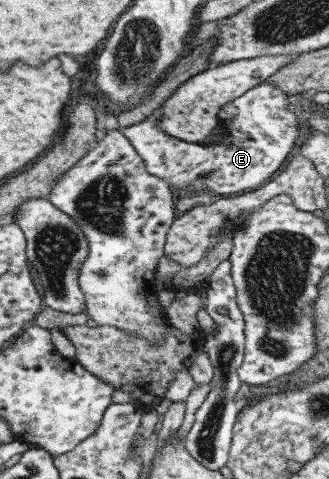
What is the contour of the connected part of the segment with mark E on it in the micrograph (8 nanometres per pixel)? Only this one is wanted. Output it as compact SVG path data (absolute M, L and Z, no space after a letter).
M268 82L256 85L219 110L217 124L228 131L228 136L213 143L188 143L166 135L160 129L160 110L139 124L124 127L121 132L142 157L146 170L165 180L174 192L197 194L208 190L235 196L270 182L302 142L298 118L294 110L287 109L288 98L290 95L278 86Z

